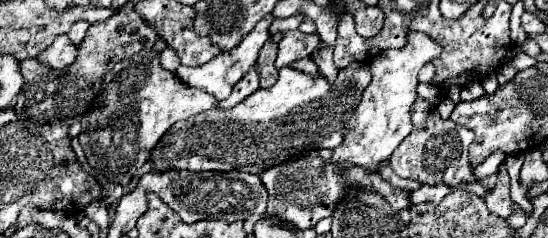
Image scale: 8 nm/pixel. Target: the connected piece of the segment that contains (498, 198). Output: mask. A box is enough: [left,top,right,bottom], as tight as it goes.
[484,162,512,218]

